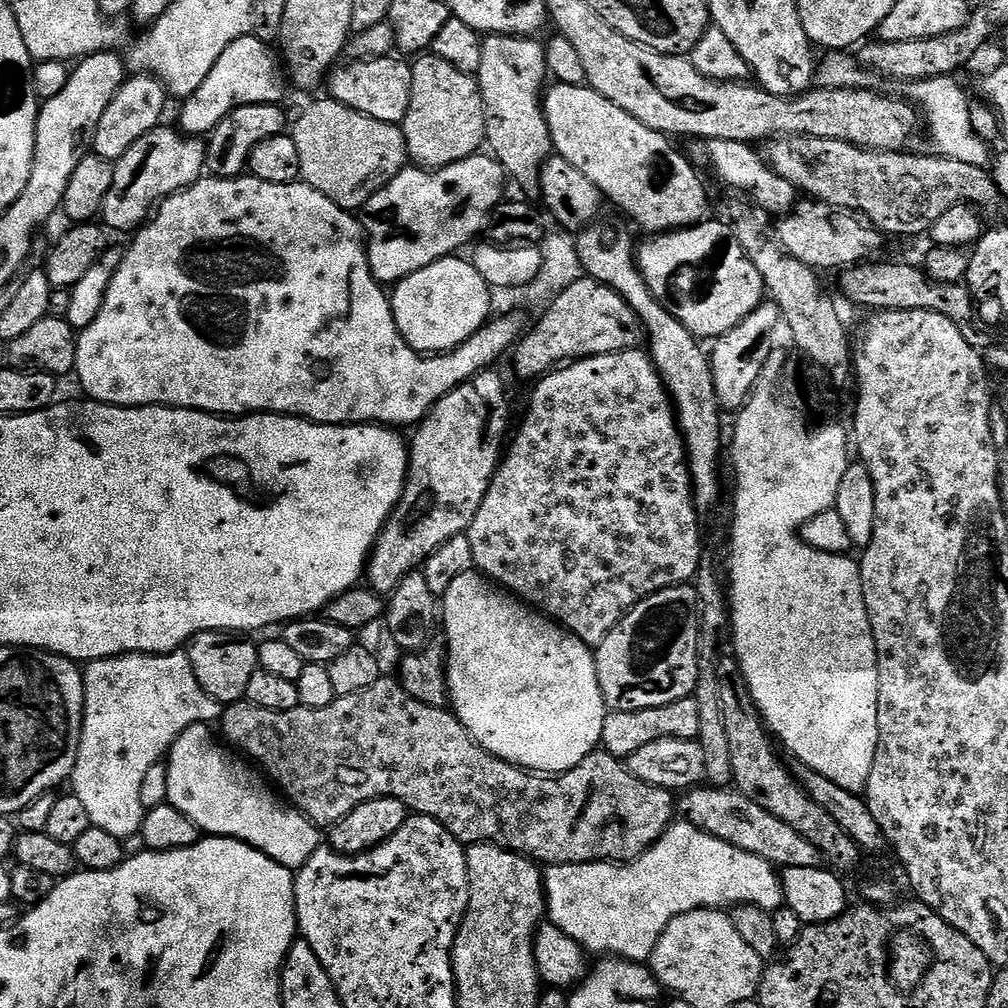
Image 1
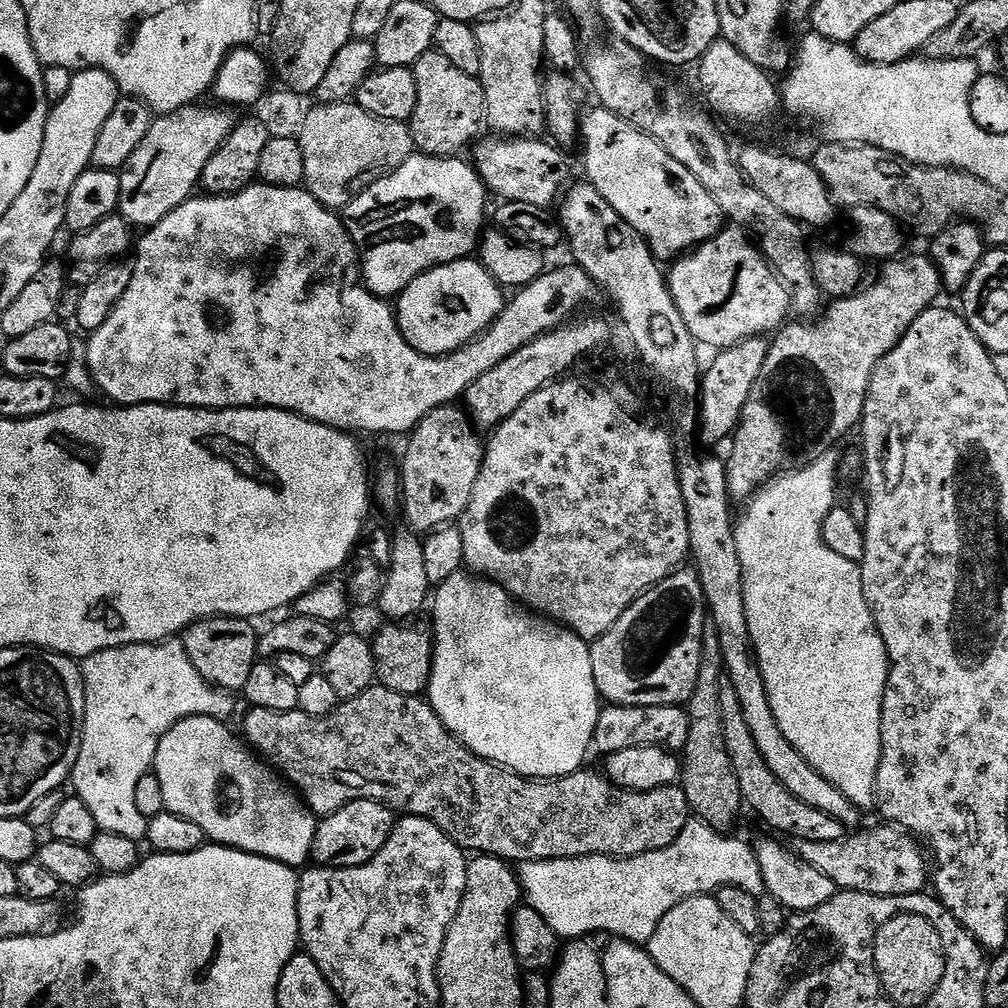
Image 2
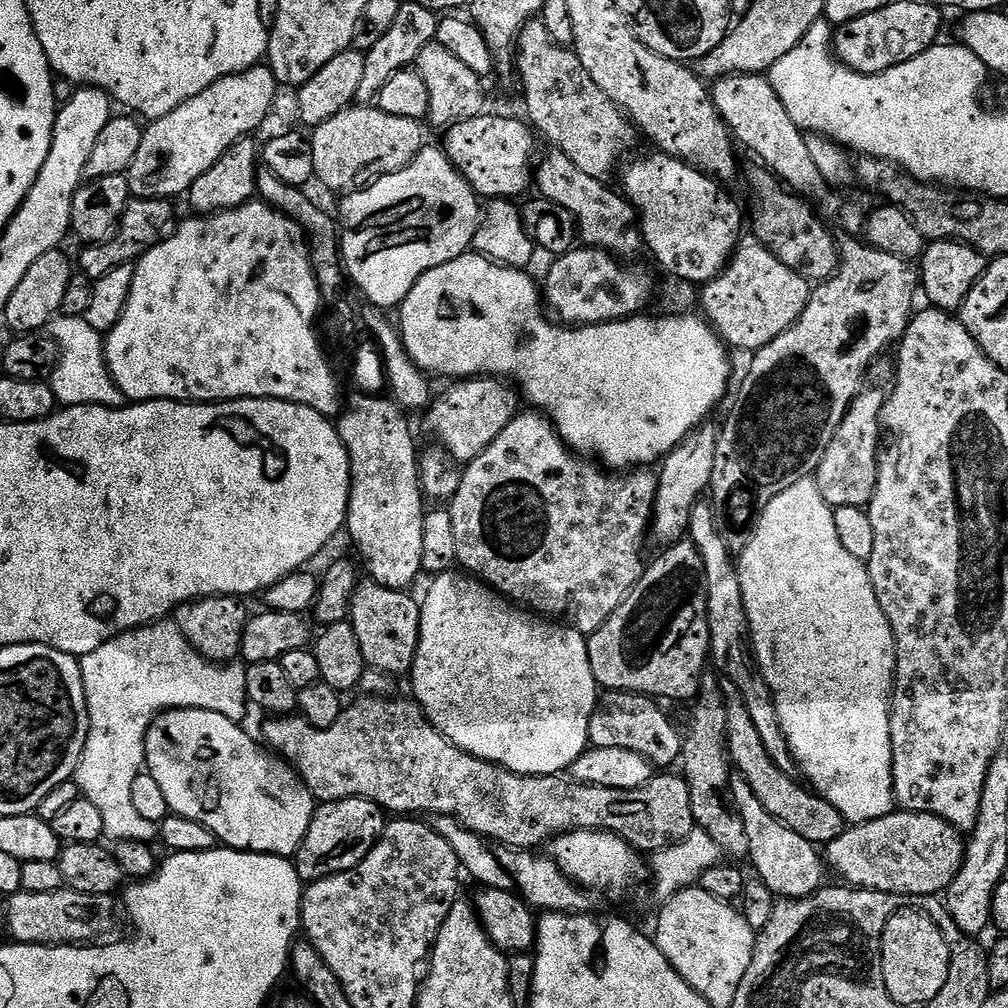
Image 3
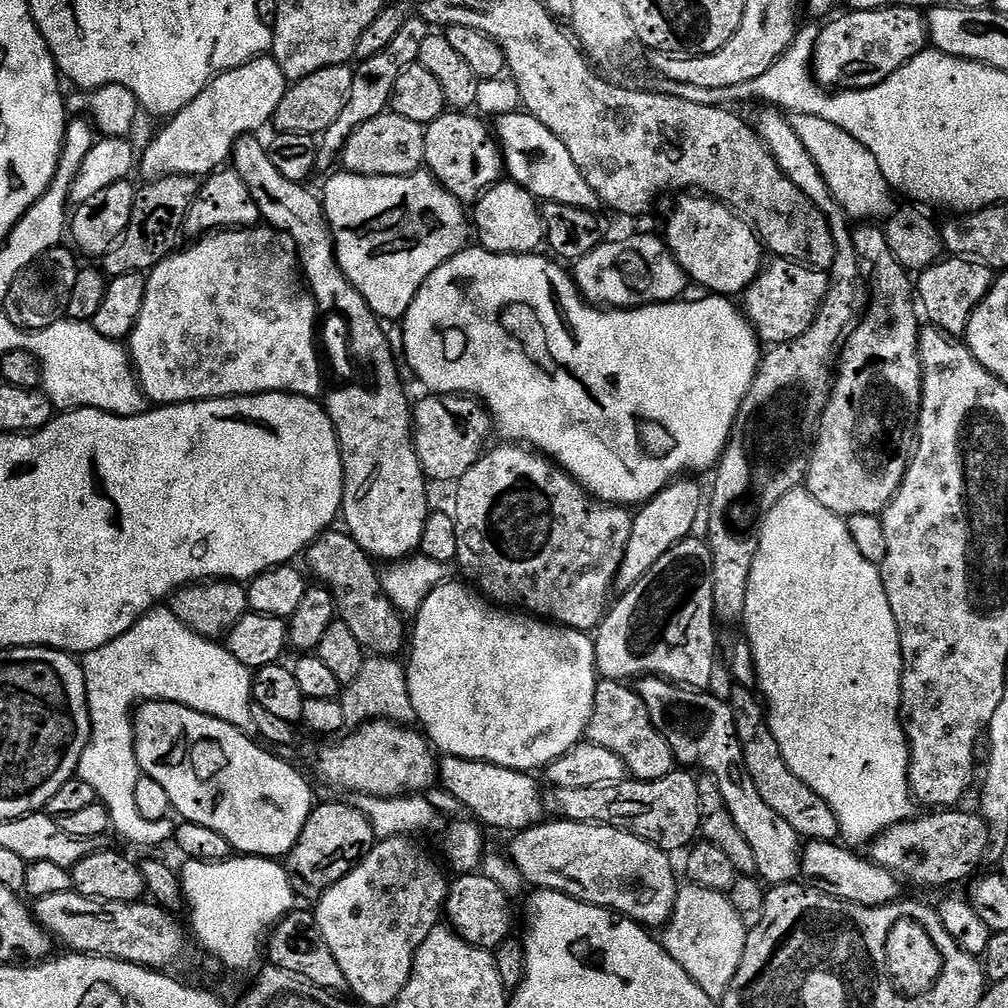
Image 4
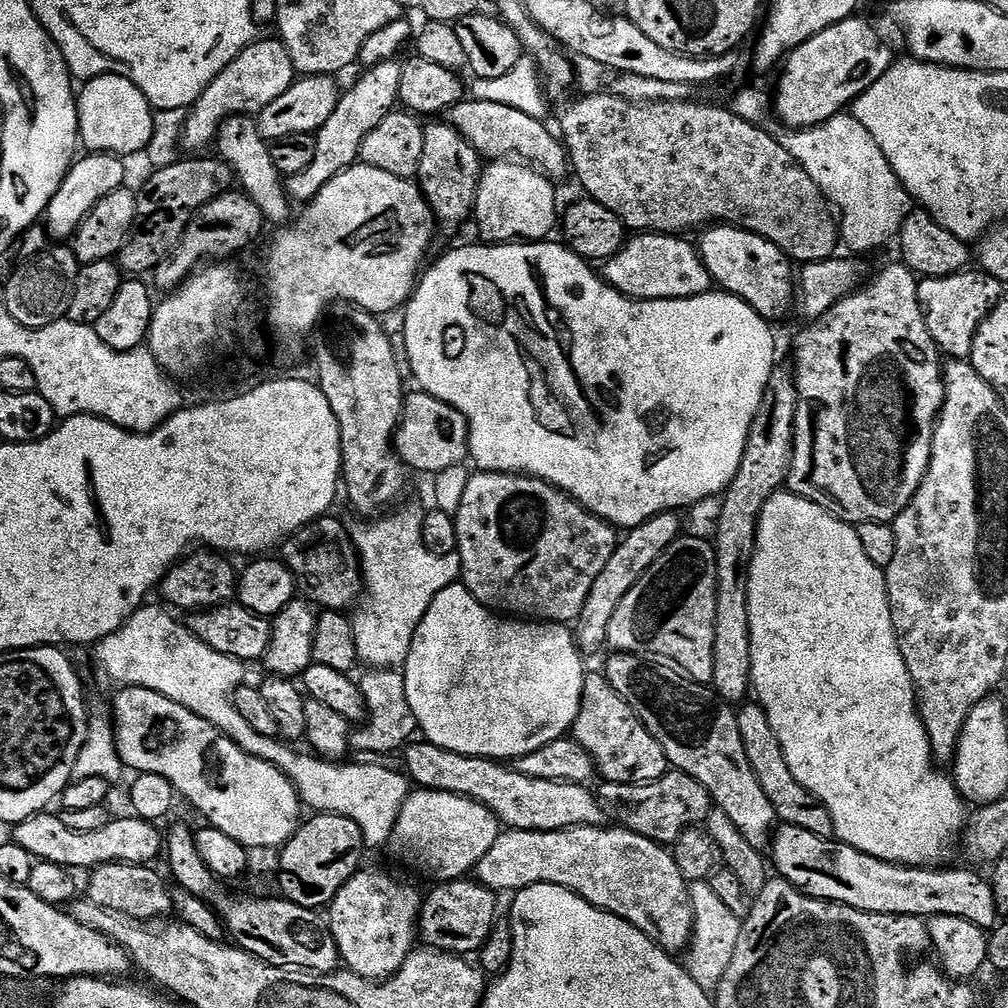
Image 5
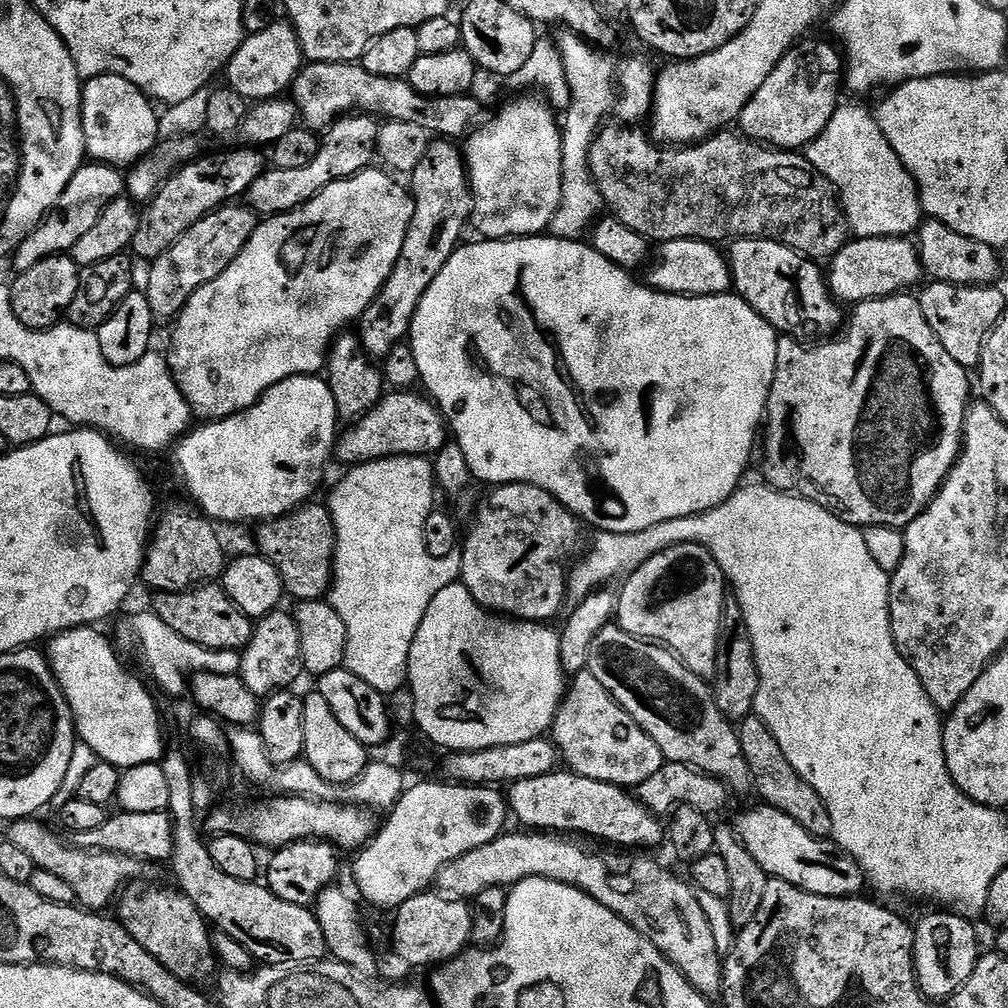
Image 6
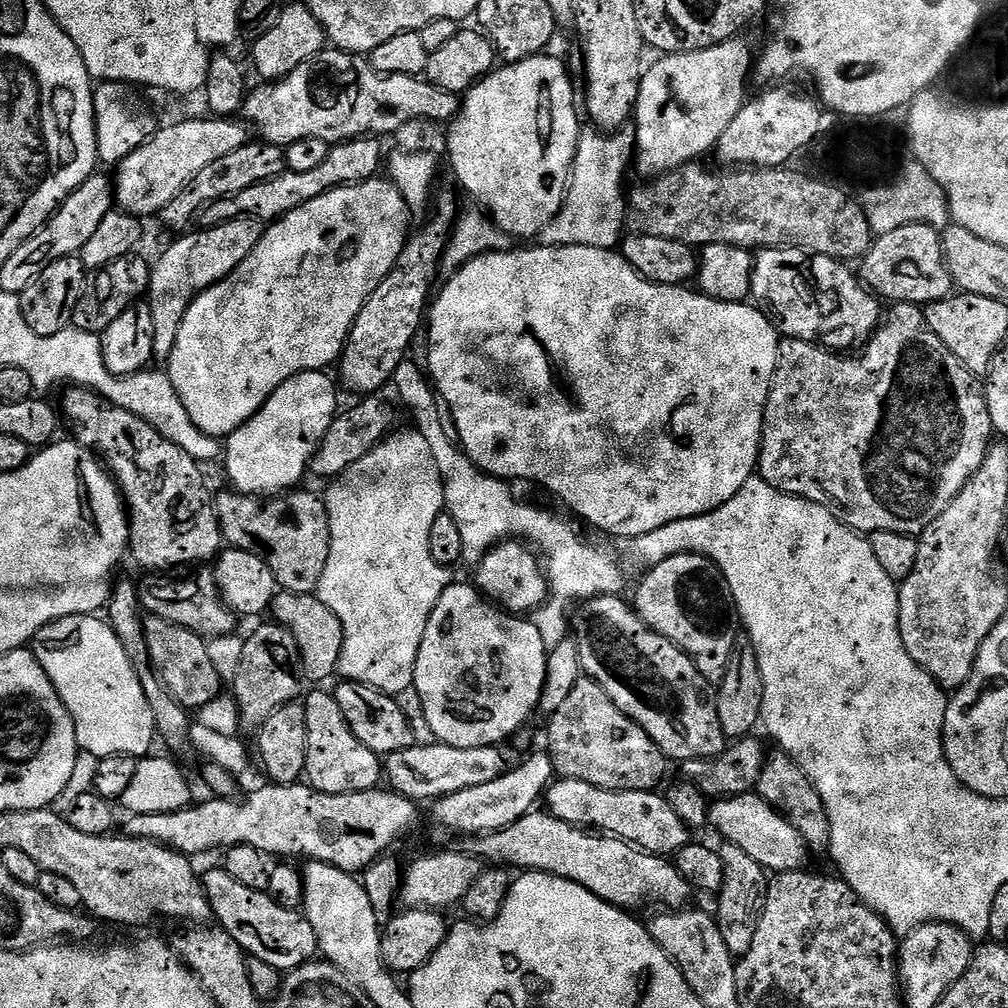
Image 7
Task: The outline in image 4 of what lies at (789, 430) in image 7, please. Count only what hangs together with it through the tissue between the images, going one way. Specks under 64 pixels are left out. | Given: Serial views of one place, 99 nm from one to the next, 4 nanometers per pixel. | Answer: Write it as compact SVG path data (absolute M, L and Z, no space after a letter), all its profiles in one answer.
M860 222L852 228L852 245L856 248L856 257L860 259L863 271L870 281L870 304L872 300L873 316L866 317L864 321L861 319L859 323L847 333L842 347L839 349L838 363L834 368L832 395L828 397L828 404L824 407L824 416L820 420L820 427L812 445L812 459L808 461L808 475L806 477L806 491L818 502L822 502L822 506L826 506L826 510L830 510L835 516L845 518L853 516L854 514L883 513L884 508L892 501L894 494L899 490L900 484L904 481L904 475L908 469L909 459L914 451L914 429L918 423L920 414L922 382L924 381L924 371L920 365L920 330L922 320L918 315L917 305L914 303L914 280L908 269L903 268L894 258L890 246L886 242L884 228L880 226L875 228L875 226L877 225L872 222Z

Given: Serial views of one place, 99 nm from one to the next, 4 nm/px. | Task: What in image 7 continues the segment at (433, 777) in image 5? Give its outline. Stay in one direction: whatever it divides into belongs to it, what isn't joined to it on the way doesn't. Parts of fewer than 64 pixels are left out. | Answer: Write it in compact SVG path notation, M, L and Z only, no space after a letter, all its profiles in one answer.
M556 778L546 789L547 811L562 822L577 824L579 828L599 830L616 836L628 844L635 844L644 852L665 858L675 857L676 851L690 842L690 829L674 814L667 795L659 791L606 790L581 780Z

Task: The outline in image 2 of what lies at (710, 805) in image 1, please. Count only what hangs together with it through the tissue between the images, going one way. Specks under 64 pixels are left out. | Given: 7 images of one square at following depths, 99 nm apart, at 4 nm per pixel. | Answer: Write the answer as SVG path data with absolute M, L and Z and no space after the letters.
M887 822L881 825L881 828L865 827L845 834L838 842L797 840L794 851L803 860L810 862L818 874L830 878L837 889L846 892L875 896L914 896L923 893L927 889L924 887L930 884L930 860L921 841L903 828Z

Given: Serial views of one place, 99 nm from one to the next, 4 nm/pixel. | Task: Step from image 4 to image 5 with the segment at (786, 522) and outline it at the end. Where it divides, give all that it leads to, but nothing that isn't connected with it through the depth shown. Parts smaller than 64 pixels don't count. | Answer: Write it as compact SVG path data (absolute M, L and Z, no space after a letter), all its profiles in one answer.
M776 491L764 503L756 527L756 550L752 553L752 564L748 568L751 691L766 710L766 718L770 718L770 726L774 726L778 734L778 742L782 742L790 774L794 774L794 778L798 778L798 782L802 782L802 786L806 786L806 790L810 790L810 794L818 797L826 806L826 810L830 810L835 839L841 844L854 846L854 850L862 850L874 858L891 864L903 864L909 868L927 868L939 865L943 861L940 859L951 850L952 843L959 836L961 839L970 819L970 812L965 801L961 800L959 790L952 783L951 775L944 773L943 776L940 773L943 771L932 759L930 738L926 734L926 726L922 722L916 703L916 688L912 684L910 674L906 670L906 662L902 658L902 650L898 646L884 573L885 569L874 566L874 562L866 558L866 550L862 550L862 542L858 542L858 534L853 525L842 522L822 506L797 496L794 492Z

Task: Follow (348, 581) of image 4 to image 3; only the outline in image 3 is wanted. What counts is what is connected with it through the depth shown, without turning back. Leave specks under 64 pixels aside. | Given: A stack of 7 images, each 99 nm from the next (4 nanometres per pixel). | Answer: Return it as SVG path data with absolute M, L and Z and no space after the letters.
M370 578L361 579L356 586L356 593L348 611L348 620L352 625L354 634L358 634L358 646L362 646L362 658L369 669L384 672L388 676L407 677L414 666L414 658L418 654L420 641L420 606L421 601L416 600L407 591L399 588L387 588Z

